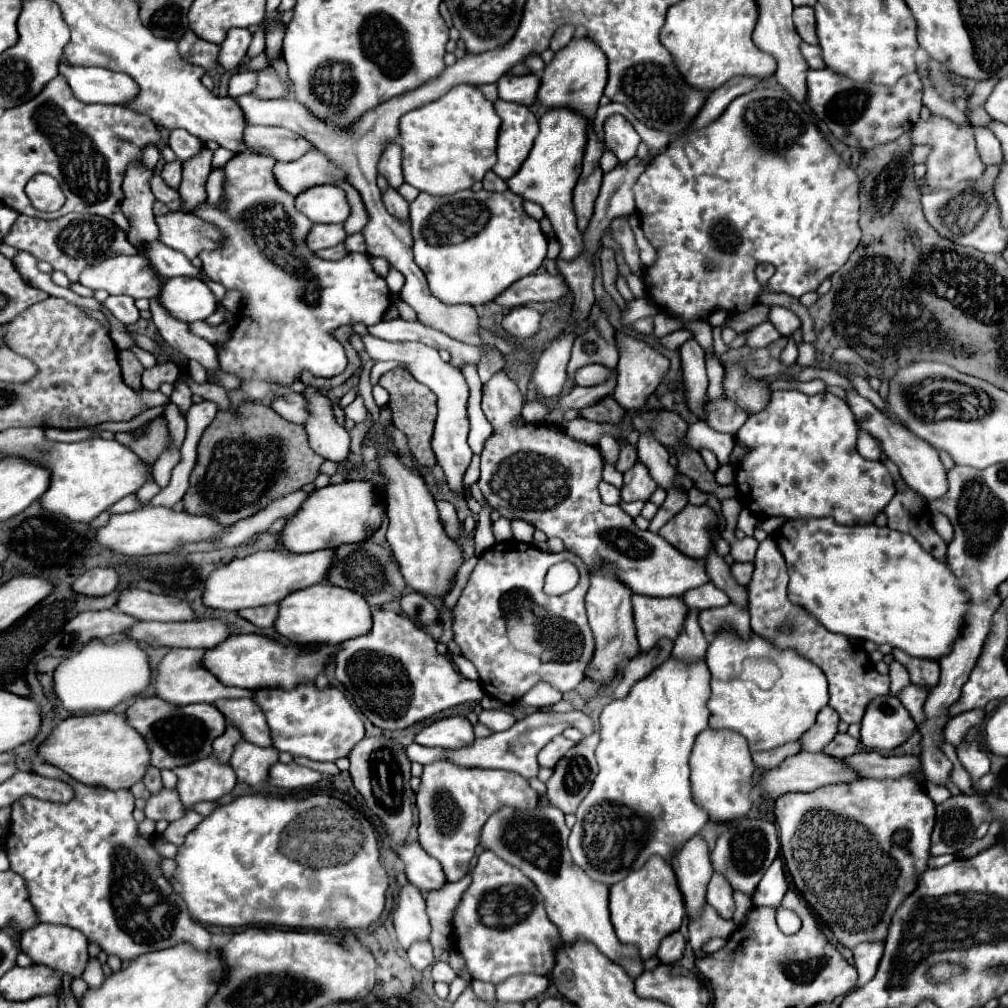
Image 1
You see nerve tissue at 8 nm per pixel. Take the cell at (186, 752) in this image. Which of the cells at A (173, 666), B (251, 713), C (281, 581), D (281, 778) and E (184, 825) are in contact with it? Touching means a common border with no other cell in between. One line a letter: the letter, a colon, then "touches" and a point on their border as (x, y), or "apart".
A: touches (179, 705)
B: touches (220, 713)
C: apart
D: apart
E: apart

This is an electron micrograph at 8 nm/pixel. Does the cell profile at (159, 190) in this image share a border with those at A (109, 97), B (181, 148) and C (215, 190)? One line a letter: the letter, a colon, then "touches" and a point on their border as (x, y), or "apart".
A: apart
B: apart
C: apart

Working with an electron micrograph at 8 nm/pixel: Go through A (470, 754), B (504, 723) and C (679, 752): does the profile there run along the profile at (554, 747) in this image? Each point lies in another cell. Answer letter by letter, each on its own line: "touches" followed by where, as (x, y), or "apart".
A: touches (542, 748)
B: apart
C: apart

